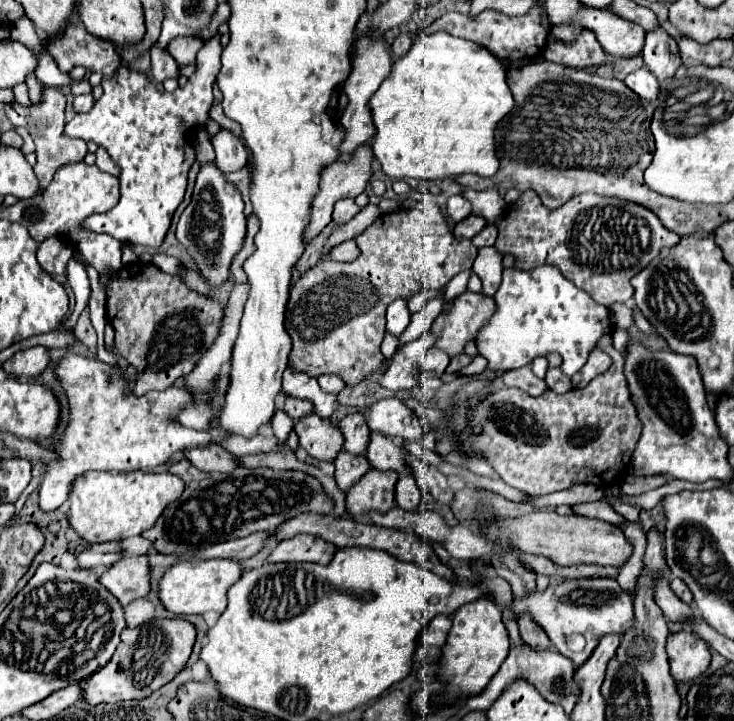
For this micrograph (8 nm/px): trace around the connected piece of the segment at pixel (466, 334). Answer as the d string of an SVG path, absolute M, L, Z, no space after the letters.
M464 291L462 295L454 297L452 301L444 301L442 311L438 313L438 317L434 319L432 325L432 333L436 335L436 343L434 347L446 351L450 357L456 357L460 353L464 353L464 347L468 341L476 341L478 331L490 321L490 317L496 313L496 303L494 297L488 297L484 293L472 293L472 291Z

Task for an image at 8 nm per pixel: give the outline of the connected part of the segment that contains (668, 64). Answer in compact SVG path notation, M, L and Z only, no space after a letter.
M656 27L654 31L646 33L646 43L642 49L644 65L660 79L670 79L682 65L678 43L672 35L668 35L662 27Z

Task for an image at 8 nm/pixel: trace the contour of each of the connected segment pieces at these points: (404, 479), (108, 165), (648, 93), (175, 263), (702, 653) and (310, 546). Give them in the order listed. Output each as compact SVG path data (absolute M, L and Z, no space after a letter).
M406 473L400 477L400 481L396 483L396 505L410 511L416 509L422 501L422 489L416 481L416 475Z
M100 145L98 151L96 151L96 165L98 165L102 171L108 171L108 173L112 173L112 175L118 175L118 173L120 173L120 169L116 167L116 163L110 159L108 151L106 151L102 145Z
M646 67L630 73L630 75L624 79L624 83L626 83L636 95L640 95L642 99L646 99L646 101L658 101L658 95L660 95L658 79L654 79L654 75L652 75Z
M154 253L152 255L152 263L158 265L164 273L178 273L180 267L184 267L176 257L170 257L170 255L162 255L162 253Z
M692 631L668 635L666 645L670 671L676 681L692 681L702 675L710 665L710 647Z
M296 535L292 539L284 539L270 553L268 561L314 561L320 565L328 565L338 551L336 545L330 545L312 535Z

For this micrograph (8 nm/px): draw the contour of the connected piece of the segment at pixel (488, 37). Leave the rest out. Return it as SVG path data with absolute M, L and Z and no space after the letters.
M484 9L476 17L470 17L470 15L464 15L464 13L456 13L456 11L444 13L444 23L432 23L424 31L428 31L428 33L448 31L452 35L470 39L470 41L486 47L492 55L496 55L502 61L524 61L524 59L536 57L542 51L550 29L552 29L550 21L538 9L534 9L532 13L522 15L522 17L508 17L508 15L502 15L498 11Z

